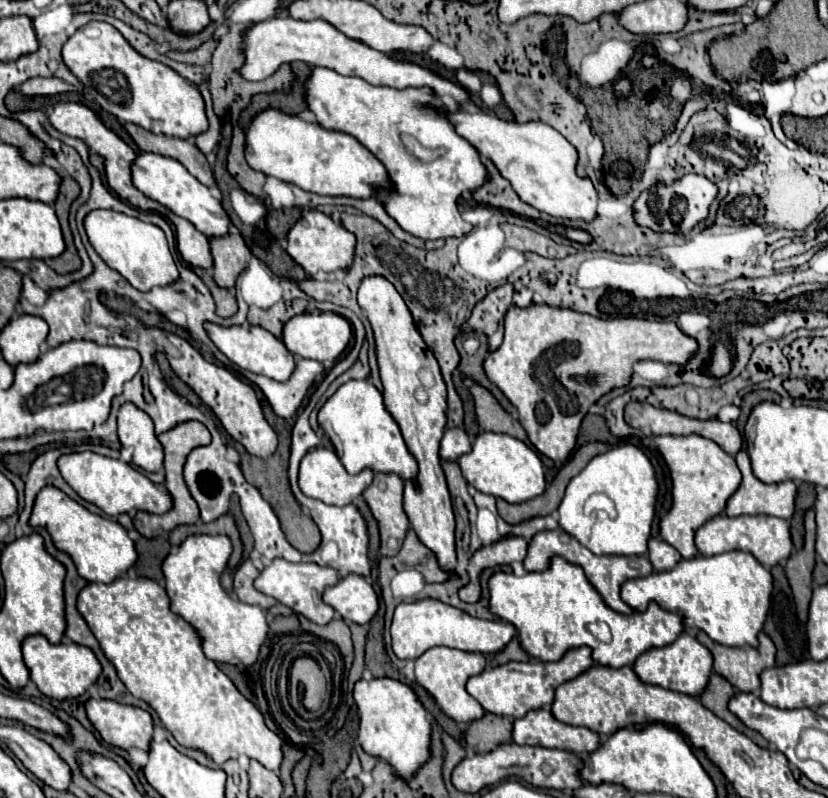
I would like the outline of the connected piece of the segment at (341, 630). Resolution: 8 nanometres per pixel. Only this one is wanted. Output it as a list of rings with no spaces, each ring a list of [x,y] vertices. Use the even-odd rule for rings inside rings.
[[[298,616],[298,620],[300,620],[300,626],[306,632],[316,634],[316,636],[320,636],[320,638],[324,638],[324,640],[328,640],[328,642],[338,646],[338,650],[340,650],[340,654],[344,658],[344,670],[348,672],[350,666],[352,666],[352,658],[354,658],[354,654],[352,654],[352,640],[350,640],[350,628],[342,620],[332,620],[326,626],[312,624],[304,616]]]

